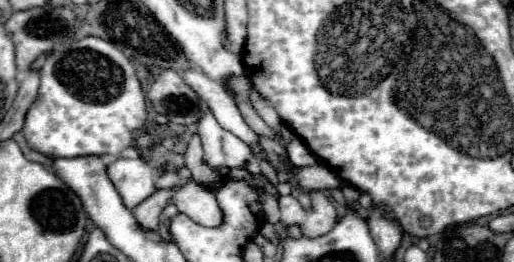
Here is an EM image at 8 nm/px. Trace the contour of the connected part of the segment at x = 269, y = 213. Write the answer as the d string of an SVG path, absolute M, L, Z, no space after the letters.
M267 190L259 192L259 204L263 208L263 216L267 222L277 224L279 222L279 205L278 200L273 197Z

